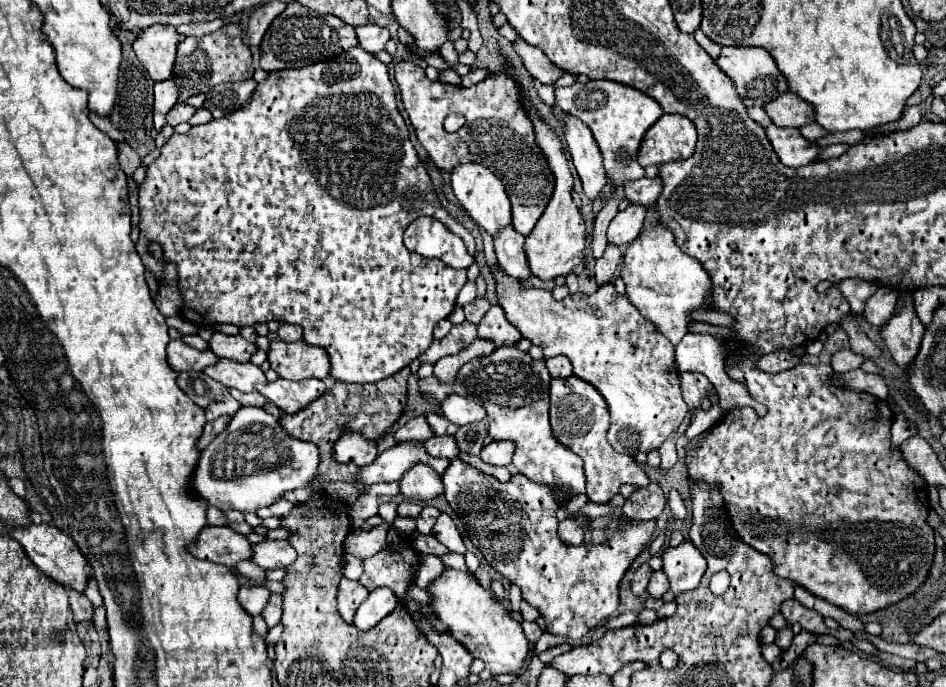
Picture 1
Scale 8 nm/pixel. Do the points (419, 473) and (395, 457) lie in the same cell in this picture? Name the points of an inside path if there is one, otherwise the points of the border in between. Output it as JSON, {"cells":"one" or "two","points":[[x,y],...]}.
{"cells":"two","points":[[398,481],[400,481],[400,478],[402,478],[402,476],[415,463],[429,464],[436,472],[438,472],[438,474],[441,475]]}

